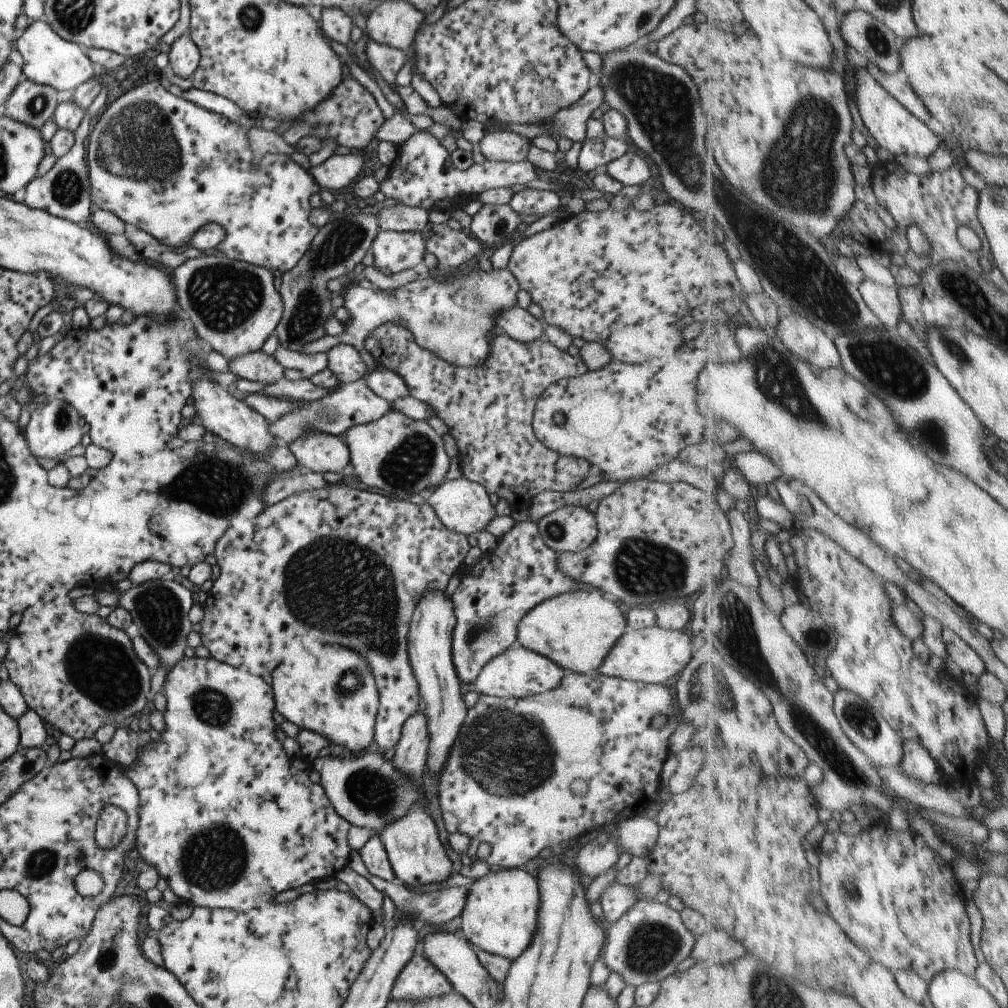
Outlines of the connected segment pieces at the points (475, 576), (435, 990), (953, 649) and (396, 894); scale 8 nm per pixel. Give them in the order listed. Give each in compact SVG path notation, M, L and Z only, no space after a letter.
M532 521L516 523L514 527L499 539L495 551L481 554L480 561L464 572L458 588L451 596L455 625L451 642L451 653L458 680L472 687L482 668L495 656L502 654L517 641L517 626L523 616L537 604L547 598L582 587L577 581L567 577L555 566L555 553L543 541L539 528Z
M418 950L398 973L391 998L417 1001L442 996L453 990L446 976Z
M950 627L942 630L949 656L964 672L971 672L980 678L989 670L985 658L967 641Z
M350 848L347 866L368 879L369 882L378 890L388 894L388 896L392 899L392 902L394 902L394 918L398 921L400 919L413 919L416 922L417 927L422 927L427 924L434 924L434 926L438 927L440 924L444 924L444 922L450 922L450 920L452 920L452 918L456 918L456 916L459 918L461 916L469 889L465 886L442 888L439 891L431 892L415 892L414 890L404 887L404 885L400 882L382 880L382 878L372 876L372 874L368 872L364 862L362 862L359 851L354 848Z

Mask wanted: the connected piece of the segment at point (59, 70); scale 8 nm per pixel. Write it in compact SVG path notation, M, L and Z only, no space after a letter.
M44 19L28 25L22 36L16 40L16 46L23 58L24 78L41 85L48 85L55 88L57 92L74 90L86 79L96 76L92 69L93 62L88 59L85 49L60 38Z

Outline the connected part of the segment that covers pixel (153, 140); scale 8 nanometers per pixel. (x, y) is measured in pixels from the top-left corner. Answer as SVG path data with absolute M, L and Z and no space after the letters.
M152 81L136 87L120 96L106 108L94 125L94 130L87 138L86 160L89 168L89 181L91 186L91 201L94 206L100 207L103 211L114 213L126 226L132 225L140 230L151 234L156 240L170 248L186 246L190 244L192 237L205 224L216 223L226 229L226 238L219 244L218 248L224 251L229 259L235 261L246 261L247 263L264 267L270 271L280 270L282 273L294 268L295 264L304 256L307 248L310 248L311 240L319 231L309 221L311 213L310 196L320 192L321 188L315 178L308 172L306 165L300 166L291 157L285 154L268 153L264 154L258 166L252 166L254 160L253 152L249 143L247 132L228 118L215 112L208 111L203 107L178 97L164 89L158 81Z

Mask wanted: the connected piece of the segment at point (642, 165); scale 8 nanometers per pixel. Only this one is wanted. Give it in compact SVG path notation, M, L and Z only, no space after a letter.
M626 151L620 158L609 162L604 171L623 185L642 187L650 178L650 166L644 159L638 151Z

